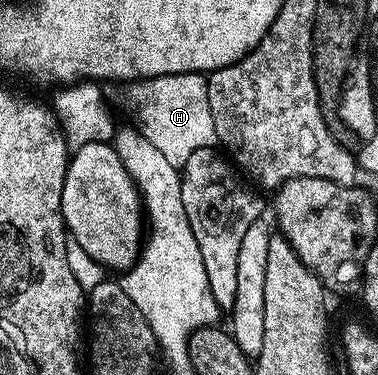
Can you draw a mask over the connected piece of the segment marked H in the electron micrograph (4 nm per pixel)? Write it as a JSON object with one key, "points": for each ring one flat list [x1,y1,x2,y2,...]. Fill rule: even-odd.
{"points":[[201,73,153,76,135,81,127,88,136,112,138,130,162,153,162,158,182,170,194,150,215,147,218,142,210,114,208,81]]}

